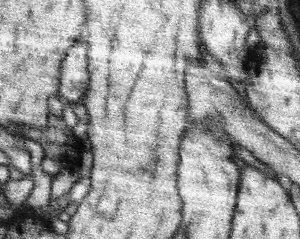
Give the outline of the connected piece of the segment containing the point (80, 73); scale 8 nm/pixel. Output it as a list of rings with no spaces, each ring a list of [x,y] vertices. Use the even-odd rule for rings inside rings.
[[[75,43],[61,63],[61,83],[58,96],[66,103],[82,103],[88,88],[87,45]]]

